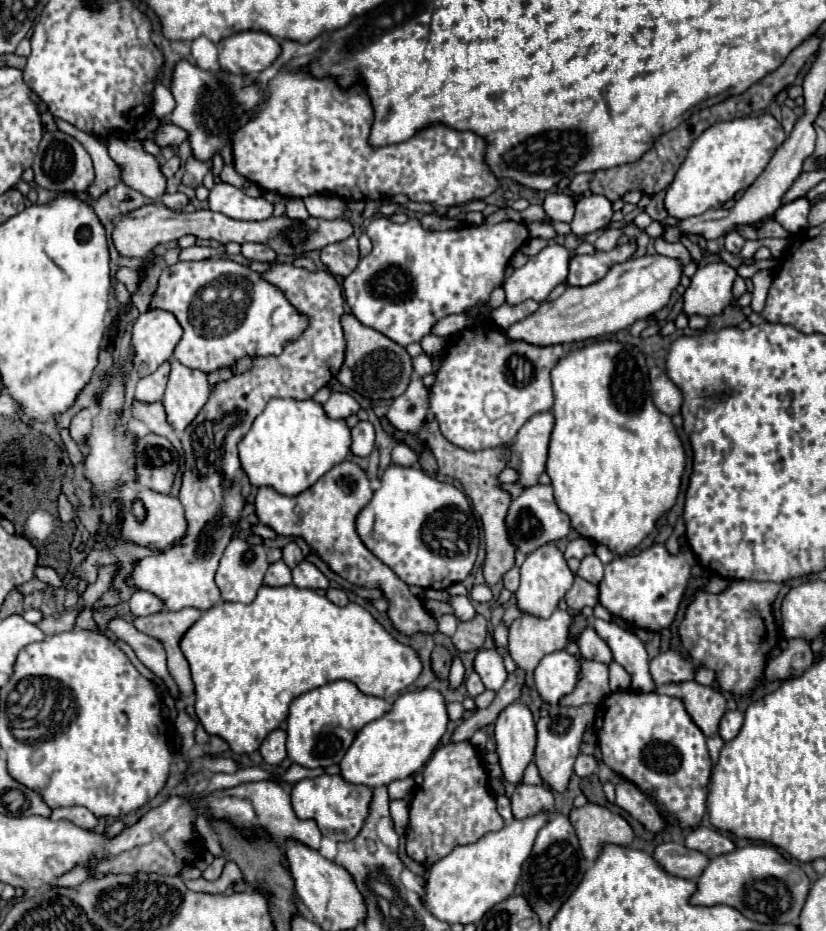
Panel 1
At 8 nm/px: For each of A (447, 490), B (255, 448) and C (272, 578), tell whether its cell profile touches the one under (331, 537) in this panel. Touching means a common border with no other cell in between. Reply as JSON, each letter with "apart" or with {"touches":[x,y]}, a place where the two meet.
{"A":{"touches":[369,549]},"B":{"touches":[304,489]},"C":"apart"}

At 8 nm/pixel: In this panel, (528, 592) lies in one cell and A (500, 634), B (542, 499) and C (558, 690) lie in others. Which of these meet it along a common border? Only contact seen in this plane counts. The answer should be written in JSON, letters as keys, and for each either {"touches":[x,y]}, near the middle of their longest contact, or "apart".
{"A":"apart","B":{"touches":[541,545]},"C":"apart"}

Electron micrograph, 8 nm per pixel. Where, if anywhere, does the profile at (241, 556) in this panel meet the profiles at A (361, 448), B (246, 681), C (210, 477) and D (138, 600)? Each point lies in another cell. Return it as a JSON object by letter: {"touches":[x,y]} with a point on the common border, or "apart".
{"A":"apart","B":{"touches":[241,602]},"C":{"touches":[217,568]},"D":"apart"}

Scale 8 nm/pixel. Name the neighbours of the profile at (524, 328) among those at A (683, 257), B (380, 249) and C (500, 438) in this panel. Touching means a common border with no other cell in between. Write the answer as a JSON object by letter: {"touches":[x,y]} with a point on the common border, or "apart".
{"A":{"touches":[670,257]},"B":"apart","C":{"touches":[529,343]}}

